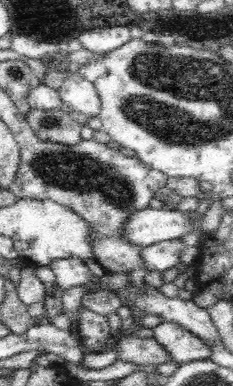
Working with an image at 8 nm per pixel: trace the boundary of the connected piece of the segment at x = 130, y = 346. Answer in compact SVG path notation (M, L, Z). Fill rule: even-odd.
M133 334L121 335L115 345L118 359L137 365L161 365L171 361L169 352L155 338L139 338Z

